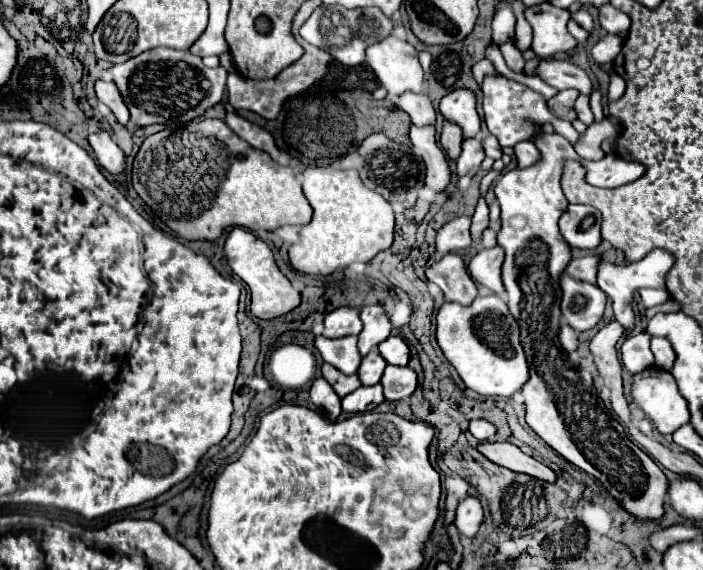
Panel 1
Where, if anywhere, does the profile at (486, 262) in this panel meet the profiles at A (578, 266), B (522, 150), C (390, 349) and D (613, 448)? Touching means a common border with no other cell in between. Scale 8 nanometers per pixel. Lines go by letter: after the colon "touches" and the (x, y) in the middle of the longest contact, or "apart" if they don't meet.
A: apart
B: apart
C: apart
D: touches (504, 253)

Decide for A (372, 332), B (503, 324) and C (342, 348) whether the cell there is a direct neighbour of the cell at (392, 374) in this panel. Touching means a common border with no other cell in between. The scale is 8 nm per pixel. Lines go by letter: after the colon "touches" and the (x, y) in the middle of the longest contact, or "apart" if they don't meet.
A: apart
B: apart
C: apart

